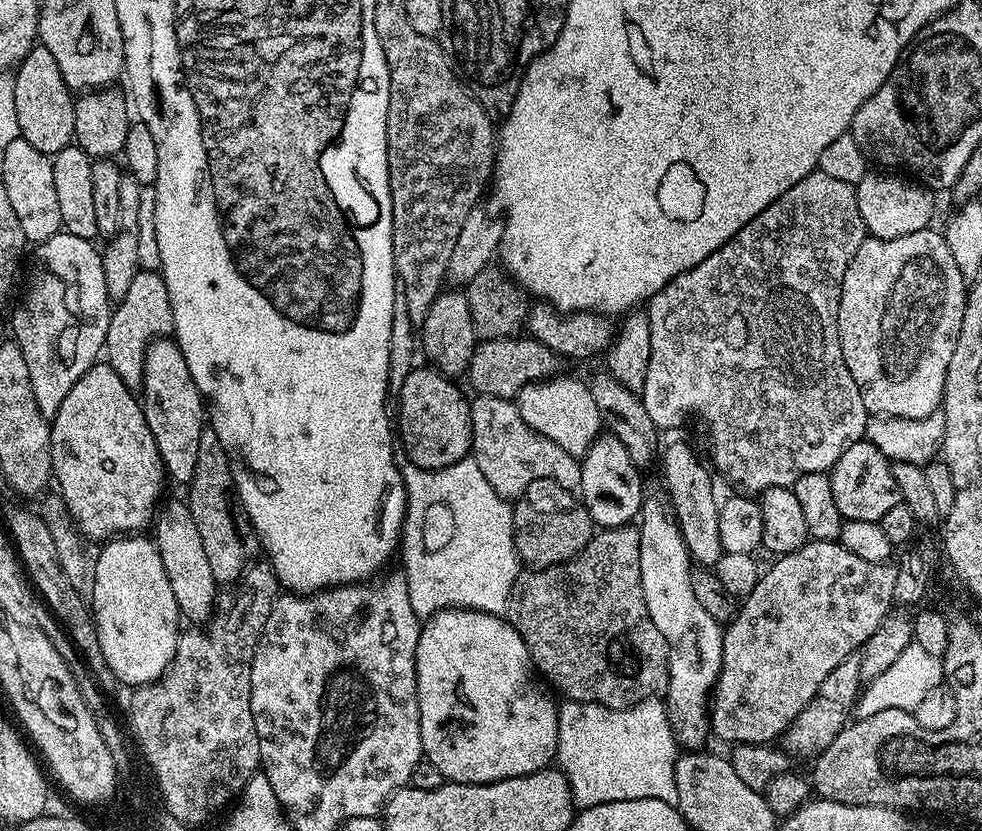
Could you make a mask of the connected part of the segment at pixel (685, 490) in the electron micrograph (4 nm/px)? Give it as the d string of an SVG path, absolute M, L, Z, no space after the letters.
M680 440L674 441L673 444L663 445L658 464L664 467L665 489L663 488L663 491L668 501L672 503L680 533L688 547L689 557L703 568L715 569L716 563L725 551L718 534L720 504L718 499L716 500L715 490L712 489L713 473L711 471L708 473L700 465L699 458Z

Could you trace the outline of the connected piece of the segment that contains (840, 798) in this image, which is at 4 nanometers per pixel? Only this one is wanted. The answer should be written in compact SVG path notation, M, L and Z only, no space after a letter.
M882 710L850 722L813 764L810 784L817 797L839 804L920 810L920 726L906 710Z

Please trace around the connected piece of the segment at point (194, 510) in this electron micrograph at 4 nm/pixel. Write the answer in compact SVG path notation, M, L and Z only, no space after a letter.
M208 426L205 427L202 438L198 438L198 459L194 466L194 478L186 485L186 503L190 514L194 514L194 523L198 525L198 534L202 538L202 547L206 549L206 559L210 561L210 570L214 570L217 585L231 586L248 571L251 558L258 552L258 537L252 531L252 523L248 520L240 498L236 495L236 483L232 477L232 463L228 461L226 450L222 450L222 442L218 434Z

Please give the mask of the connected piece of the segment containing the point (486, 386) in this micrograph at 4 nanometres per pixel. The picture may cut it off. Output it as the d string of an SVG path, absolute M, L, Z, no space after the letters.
M507 336L497 340L480 340L470 358L466 380L472 383L473 393L512 400L527 384L551 380L561 371L560 363L560 356L531 338Z

